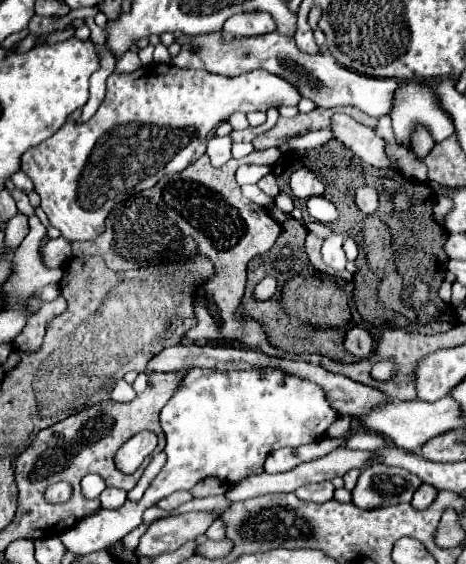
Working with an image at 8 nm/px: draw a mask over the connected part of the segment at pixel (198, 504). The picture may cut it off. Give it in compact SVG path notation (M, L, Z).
M217 494L217 496L205 496L205 498L195 498L188 503L183 504L179 508L171 512L165 512L164 516L173 516L184 514L187 512L215 512L221 515L229 507L229 501L225 494Z

